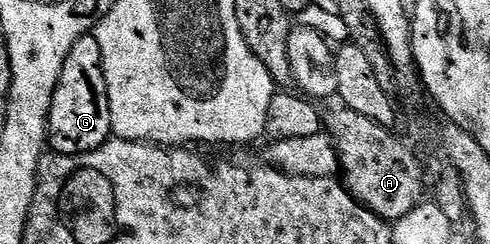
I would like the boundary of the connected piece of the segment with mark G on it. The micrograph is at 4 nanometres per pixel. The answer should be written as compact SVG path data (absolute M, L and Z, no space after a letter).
M94 34L82 35L77 40L67 55L67 63L58 72L49 108L49 131L52 136L56 135L55 143L63 155L95 151L112 138L111 110L101 45L97 45Z

